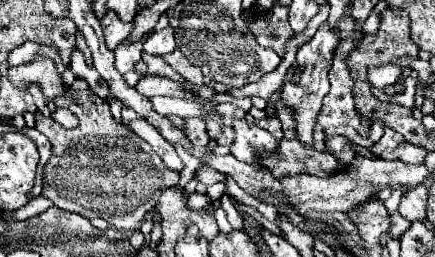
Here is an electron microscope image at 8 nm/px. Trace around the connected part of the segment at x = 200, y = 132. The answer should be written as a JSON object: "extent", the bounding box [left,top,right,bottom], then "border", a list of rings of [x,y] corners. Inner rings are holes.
{"extent":[184,117,210,146],"border":[[[191,117],[184,119],[184,133],[193,145],[207,146],[210,142],[206,123],[202,118]]]}

